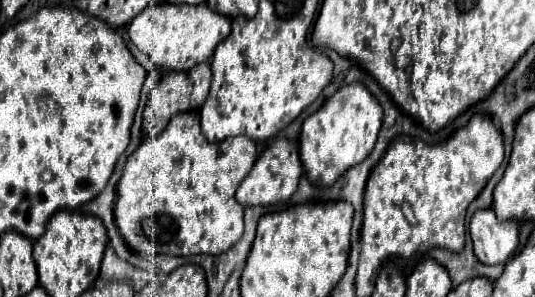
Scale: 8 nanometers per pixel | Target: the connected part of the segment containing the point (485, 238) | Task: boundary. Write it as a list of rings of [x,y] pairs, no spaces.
[[[479,209],[469,223],[475,255],[485,265],[505,263],[519,245],[519,223],[515,219],[499,221],[493,209]]]

